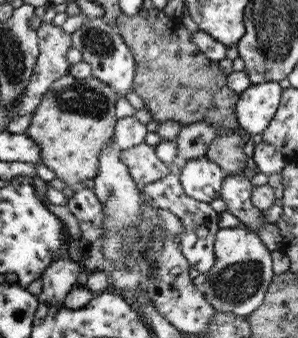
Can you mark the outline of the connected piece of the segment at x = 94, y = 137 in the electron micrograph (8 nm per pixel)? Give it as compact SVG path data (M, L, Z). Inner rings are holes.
M66 74L62 78L55 80L44 94L42 102L36 107L34 117L30 121L30 126L24 134L28 135L40 147L40 157L42 164L56 174L56 178L63 181L68 188L79 186L84 180L94 180L98 175L98 157L109 142L113 142L113 132L117 116L115 106L117 105L117 94L105 82L96 77L79 79L72 74Z

